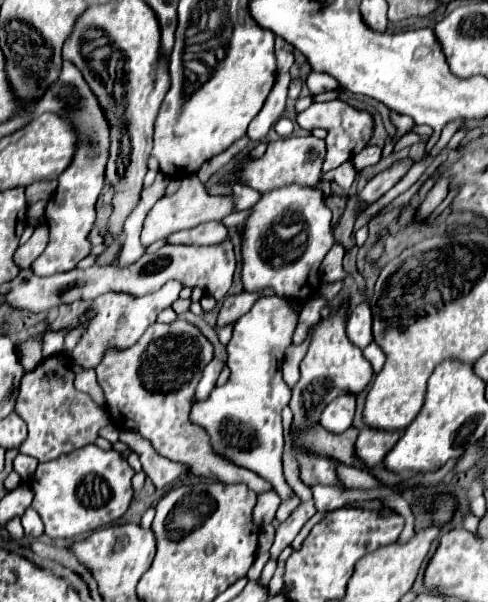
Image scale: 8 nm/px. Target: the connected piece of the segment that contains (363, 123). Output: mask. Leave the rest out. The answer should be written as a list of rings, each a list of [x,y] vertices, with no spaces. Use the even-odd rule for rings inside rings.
[[[336,99],[336,101],[324,101],[324,103],[314,103],[310,105],[306,111],[302,111],[298,115],[298,125],[302,129],[316,129],[316,127],[322,127],[328,131],[326,135],[326,147],[328,147],[328,153],[324,157],[324,165],[322,165],[322,171],[330,171],[334,167],[338,167],[340,163],[344,163],[346,159],[358,155],[372,139],[372,133],[374,133],[374,117],[368,113],[368,111],[362,111],[362,109],[356,109],[352,105],[348,105],[346,101],[342,99]]]

